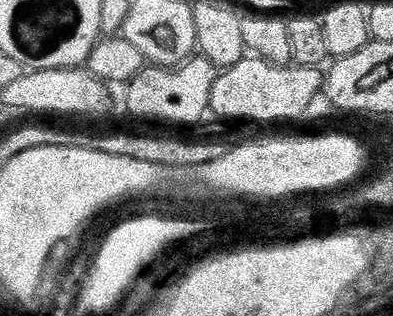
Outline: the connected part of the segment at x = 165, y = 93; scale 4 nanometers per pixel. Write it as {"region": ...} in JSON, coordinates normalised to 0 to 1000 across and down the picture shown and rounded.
{"region":[[[514,174],[489,177],[483,193],[448,206],[440,218],[369,212],[318,275],[323,294],[323,345],[344,370],[366,370],[374,383],[427,383],[435,396],[496,396],[517,367],[529,367],[537,339],[537,291],[552,241],[552,222],[532,187]]]}

